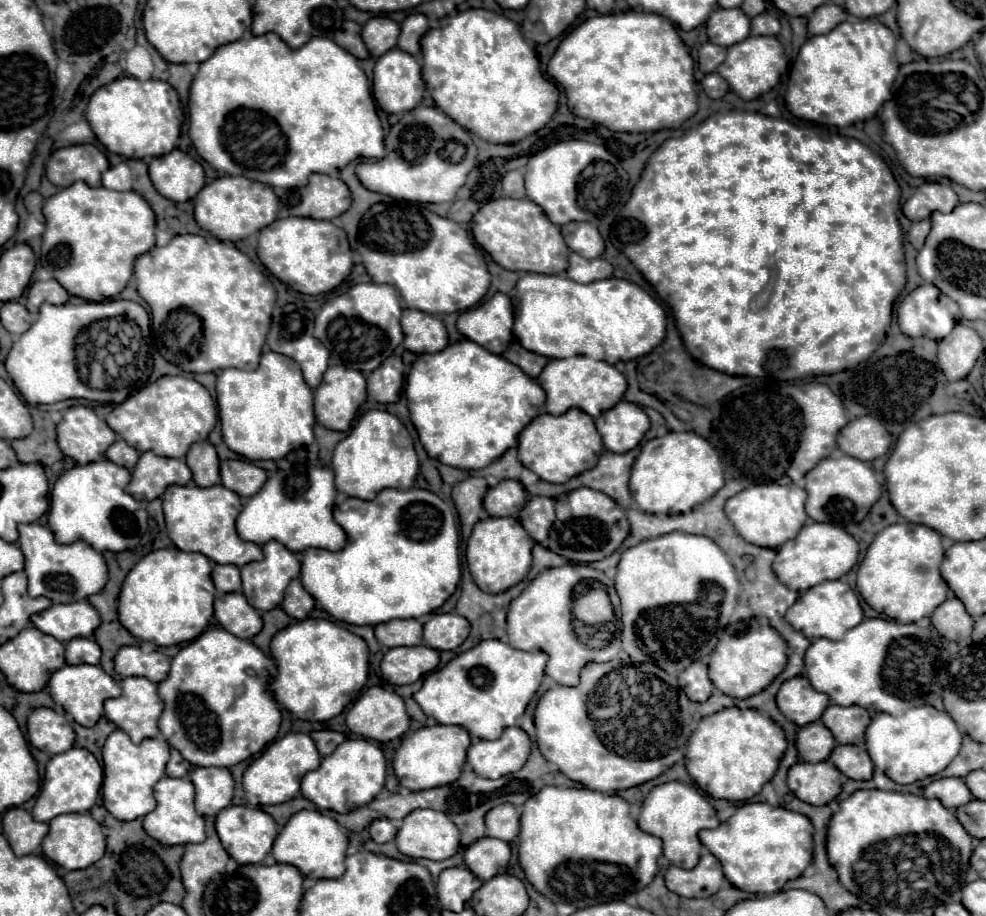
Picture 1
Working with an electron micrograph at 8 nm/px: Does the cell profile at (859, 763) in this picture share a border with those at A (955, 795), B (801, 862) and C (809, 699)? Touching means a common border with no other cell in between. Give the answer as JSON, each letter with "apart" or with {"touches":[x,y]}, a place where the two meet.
{"A":"apart","B":"apart","C":"apart"}

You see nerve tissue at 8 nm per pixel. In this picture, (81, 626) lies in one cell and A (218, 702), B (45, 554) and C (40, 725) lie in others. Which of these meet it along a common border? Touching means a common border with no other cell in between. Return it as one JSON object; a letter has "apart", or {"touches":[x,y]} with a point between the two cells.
{"A":"apart","B":{"touches":[69,603]},"C":"apart"}

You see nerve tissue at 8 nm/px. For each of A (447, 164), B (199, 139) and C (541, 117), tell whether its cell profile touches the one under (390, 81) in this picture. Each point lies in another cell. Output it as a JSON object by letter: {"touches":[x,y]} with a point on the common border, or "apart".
{"A":{"touches":[409,110]},"B":{"touches":[372,95]},"C":{"touches":[422,75]}}

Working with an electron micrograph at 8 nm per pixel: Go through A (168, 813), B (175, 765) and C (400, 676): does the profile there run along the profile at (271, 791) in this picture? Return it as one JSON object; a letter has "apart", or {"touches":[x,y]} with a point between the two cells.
{"A":"apart","B":"apart","C":"apart"}

